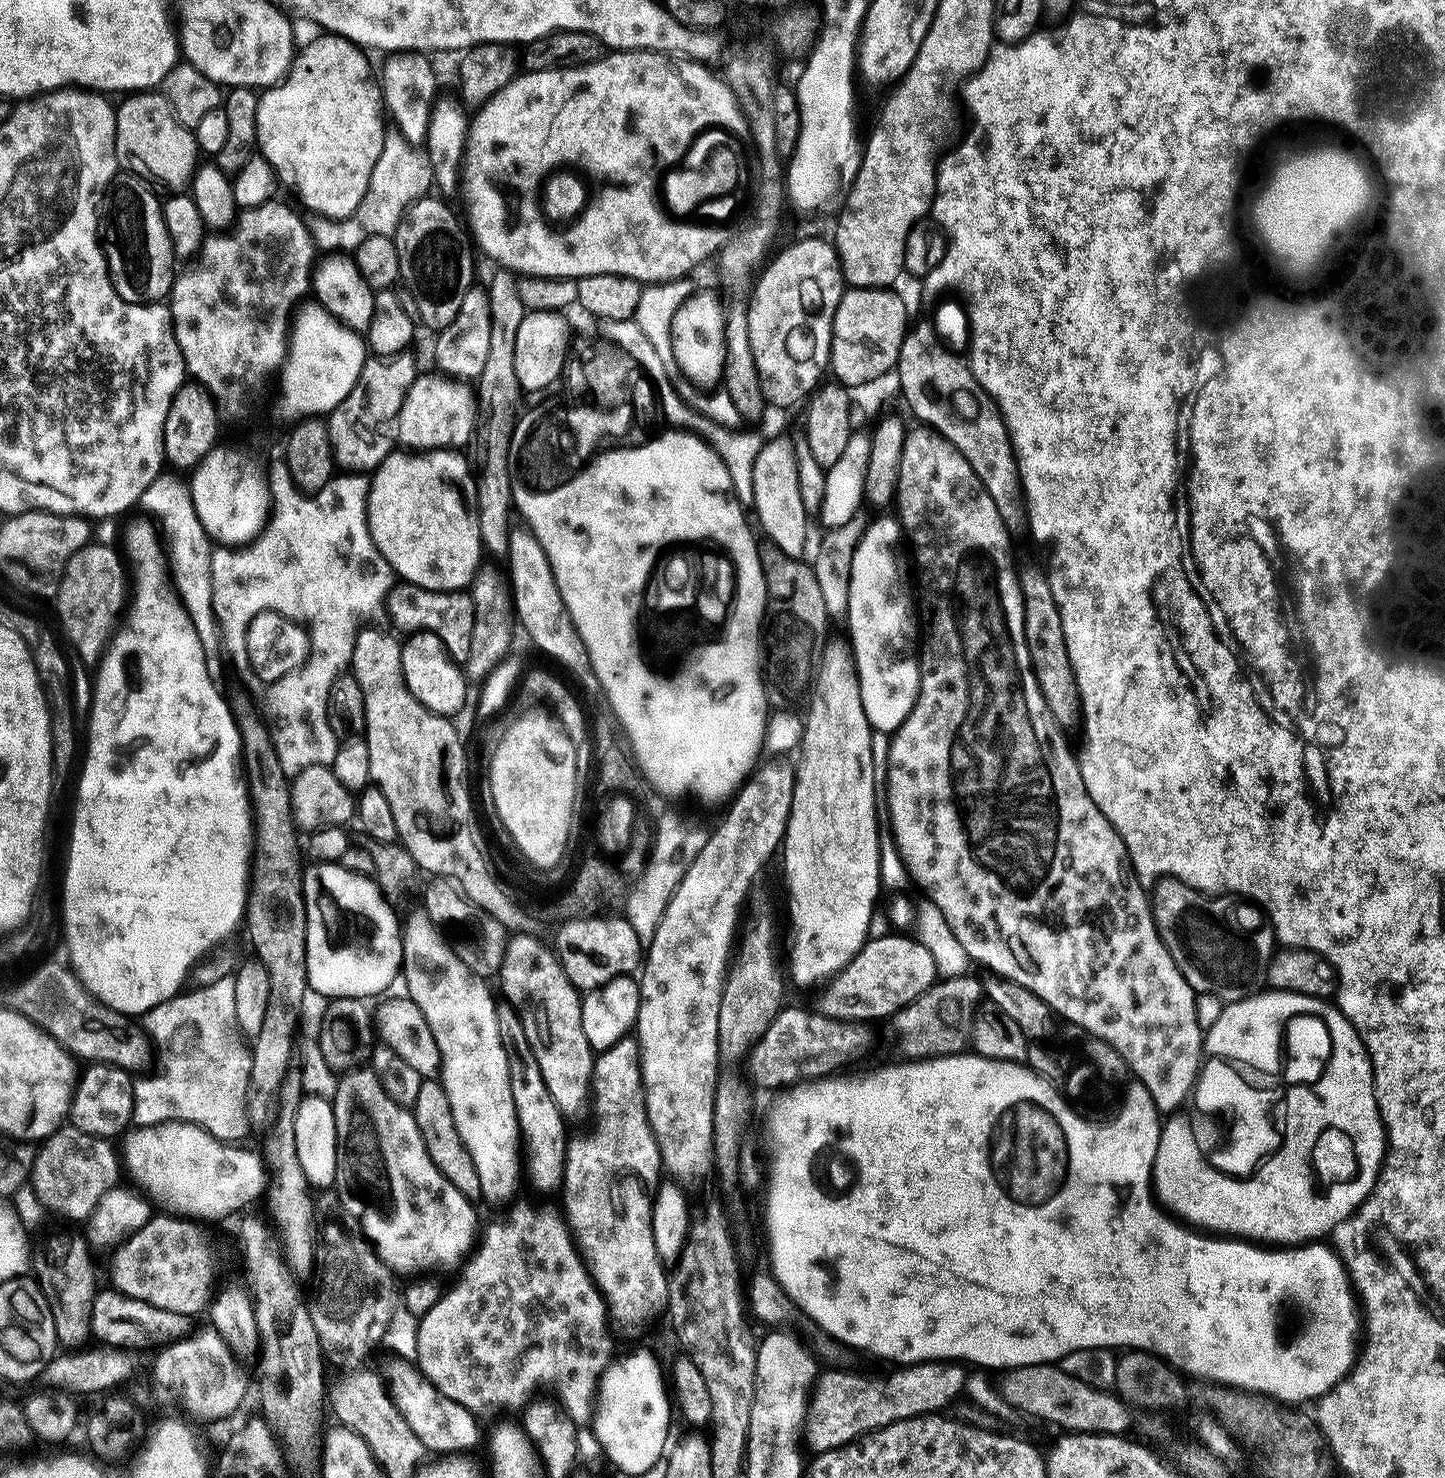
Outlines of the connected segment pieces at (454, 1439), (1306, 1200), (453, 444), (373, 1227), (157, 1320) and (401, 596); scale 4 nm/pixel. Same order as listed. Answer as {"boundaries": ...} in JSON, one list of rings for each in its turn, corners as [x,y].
{"boundaries":[[[[412,1363],[400,1383],[402,1406],[399,1408],[406,1422],[421,1439],[425,1450],[432,1454],[460,1454],[463,1448],[472,1448],[480,1440],[480,1428],[469,1409],[463,1408],[458,1402],[441,1396],[437,1388],[425,1380],[424,1373]]],[[[1310,996],[1310,1012],[1324,1016],[1324,1024],[1332,1028],[1336,1056],[1332,1056],[1332,1064],[1322,1073],[1319,1083],[1312,1088],[1301,1086],[1290,1094],[1289,1135],[1284,1139],[1283,1149],[1275,1156],[1276,1160],[1272,1160],[1272,1164],[1268,1164],[1268,1168],[1264,1168],[1256,1180],[1248,1180],[1248,1184],[1224,1180],[1224,1176],[1216,1176],[1216,1172],[1212,1172],[1212,1168],[1203,1162],[1190,1172],[1188,1202],[1178,1210],[1182,1210],[1182,1214],[1186,1214],[1186,1222],[1197,1229],[1243,1238],[1248,1242],[1267,1242],[1272,1246],[1300,1246],[1327,1237],[1333,1228],[1360,1207],[1361,1202],[1375,1188],[1386,1155],[1386,1133],[1384,1118],[1376,1102],[1376,1078],[1372,1061],[1352,1021],[1345,1019],[1337,1005],[1335,1008],[1328,1003],[1332,1002],[1322,1002],[1321,997]]],[[[444,374],[417,375],[396,419],[396,438],[412,450],[460,450],[476,428],[476,400],[467,383]]],[[[368,1066],[343,1073],[331,1102],[334,1118],[338,1121],[334,1193],[340,1199],[341,1206],[360,1219],[365,1238],[394,1271],[424,1274],[427,1268],[455,1269],[473,1251],[478,1236],[476,1212],[472,1209],[475,1207],[473,1201],[458,1194],[458,1190],[454,1190],[454,1186],[442,1178],[438,1166],[430,1162],[430,1154],[426,1154],[422,1134],[418,1134],[411,1111],[386,1094],[380,1077]]],[[[115,1290],[97,1291],[92,1302],[91,1335],[101,1345],[121,1350],[148,1348],[151,1344],[167,1346],[183,1340],[189,1335],[189,1317],[174,1314],[174,1310],[162,1310],[141,1300],[135,1300]]],[[[396,582],[387,594],[387,606],[393,629],[401,628],[404,634],[433,632],[443,642],[453,660],[466,662],[470,658],[470,638],[474,638],[476,611],[467,591],[435,592],[407,582]]]]}

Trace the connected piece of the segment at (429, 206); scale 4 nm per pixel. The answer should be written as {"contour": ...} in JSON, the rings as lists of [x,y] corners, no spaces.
{"contour":[[[417,199],[408,208],[396,228],[394,239],[400,259],[400,280],[418,304],[420,324],[439,330],[450,326],[450,322],[458,318],[458,310],[462,310],[462,298],[466,298],[468,289],[473,287],[473,245],[462,224],[460,229],[455,214],[442,201],[432,199]]]}

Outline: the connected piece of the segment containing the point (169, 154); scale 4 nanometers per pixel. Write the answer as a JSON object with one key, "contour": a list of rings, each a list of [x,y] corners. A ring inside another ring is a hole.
{"contour":[[[141,90],[121,100],[124,101],[116,108],[117,165],[125,173],[143,176],[153,185],[172,188],[168,190],[187,189],[198,167],[195,131],[174,118],[174,110],[170,110],[170,102],[163,91]]]}

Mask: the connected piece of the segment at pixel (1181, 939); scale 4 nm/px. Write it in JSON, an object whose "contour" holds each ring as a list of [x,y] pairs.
{"contour":[[[1171,878],[1157,880],[1150,892],[1156,929],[1160,932],[1166,950],[1170,950],[1170,958],[1174,958],[1178,970],[1184,975],[1193,992],[1214,994],[1225,1002],[1245,1000],[1247,996],[1257,995],[1268,983],[1268,964],[1272,961],[1274,951],[1274,933],[1268,926],[1263,926],[1257,932],[1247,932],[1242,925],[1235,924],[1228,917],[1227,906],[1216,900],[1219,899],[1209,898],[1198,889],[1186,886],[1181,880]]]}

